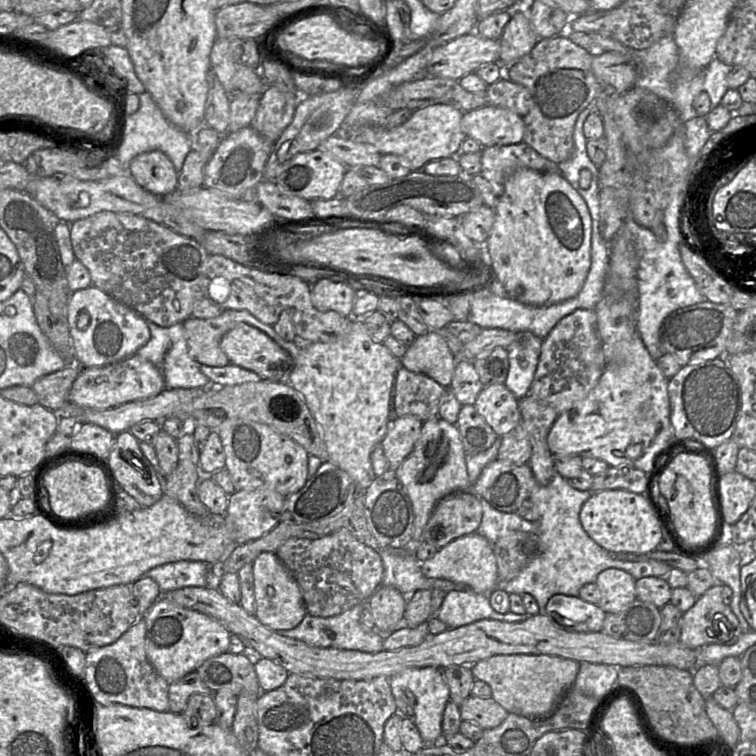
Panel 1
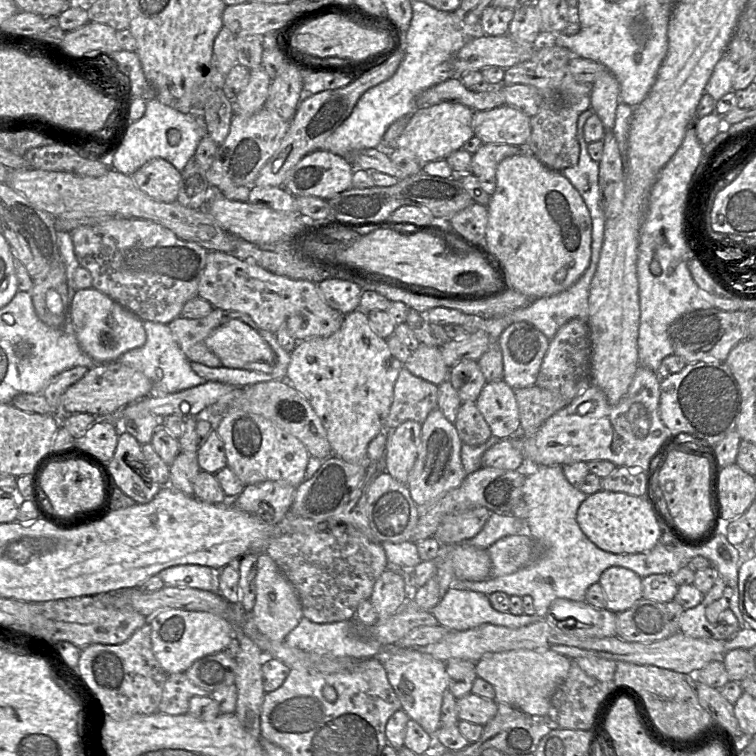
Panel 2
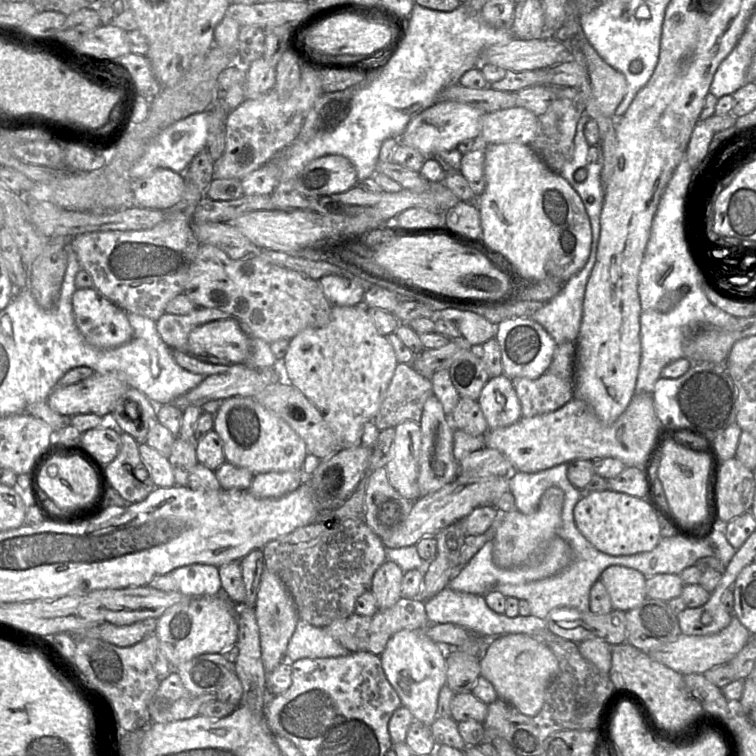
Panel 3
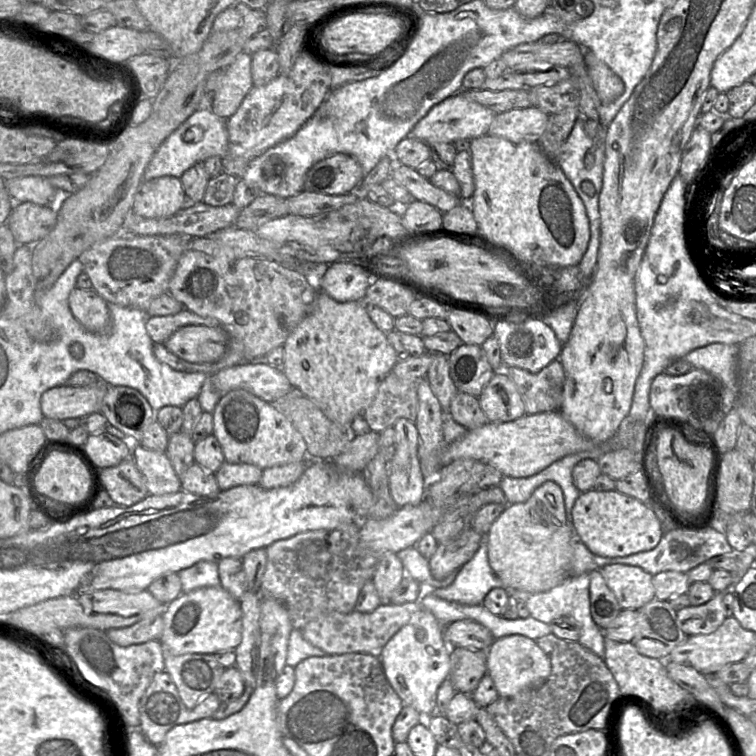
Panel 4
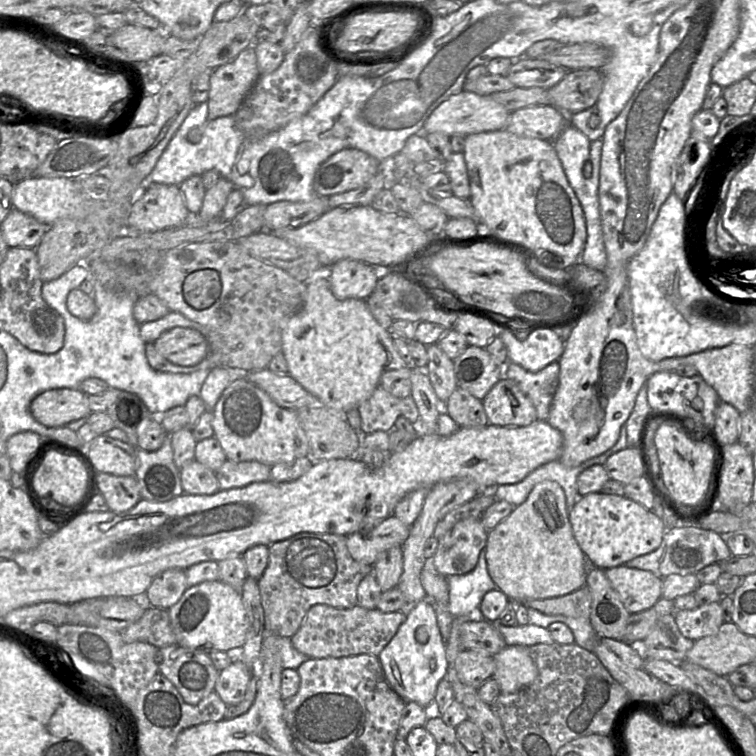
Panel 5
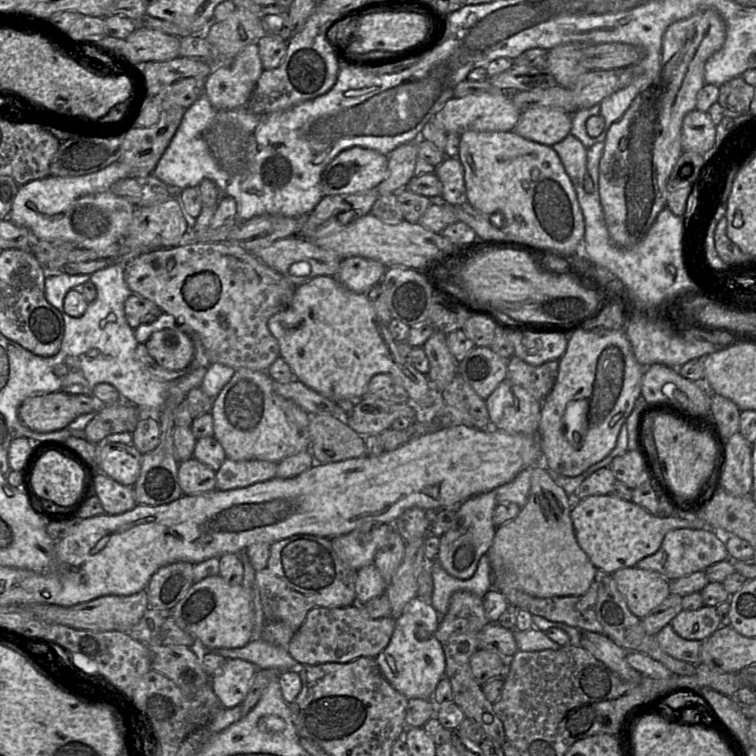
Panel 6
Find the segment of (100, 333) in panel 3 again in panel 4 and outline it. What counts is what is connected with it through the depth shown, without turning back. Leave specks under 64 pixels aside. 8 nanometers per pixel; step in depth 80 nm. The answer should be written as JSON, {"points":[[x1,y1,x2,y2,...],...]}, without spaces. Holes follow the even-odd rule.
{"points":[[74,288,69,294,68,303,71,313,86,330,103,333,109,329,108,304,93,289]]}

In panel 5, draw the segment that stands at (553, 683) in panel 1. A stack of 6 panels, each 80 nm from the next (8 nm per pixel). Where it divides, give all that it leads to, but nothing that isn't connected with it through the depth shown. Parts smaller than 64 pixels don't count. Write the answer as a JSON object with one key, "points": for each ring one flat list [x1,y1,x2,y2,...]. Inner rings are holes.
{"points":[[506,645,493,655,495,662,494,678,500,687,500,693,511,694,529,686,537,677,538,669,521,645]]}

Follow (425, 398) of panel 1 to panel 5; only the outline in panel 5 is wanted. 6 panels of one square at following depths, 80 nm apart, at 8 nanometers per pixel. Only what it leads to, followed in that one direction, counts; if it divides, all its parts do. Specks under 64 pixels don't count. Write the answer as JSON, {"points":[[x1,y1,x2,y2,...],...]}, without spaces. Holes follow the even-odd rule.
{"points":[[377,386,372,395,358,405,361,416,361,435,376,431,390,432,398,417,404,417,411,423,419,424,420,416,411,396,396,398,381,386]]}

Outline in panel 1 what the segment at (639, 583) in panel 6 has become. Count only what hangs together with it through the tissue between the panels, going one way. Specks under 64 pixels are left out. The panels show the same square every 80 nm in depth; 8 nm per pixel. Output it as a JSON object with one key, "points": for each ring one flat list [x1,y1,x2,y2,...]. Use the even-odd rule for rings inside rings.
{"points":[[607,568,596,577,595,583,601,592,598,606,606,613,618,613,637,599,636,579,618,568]]}

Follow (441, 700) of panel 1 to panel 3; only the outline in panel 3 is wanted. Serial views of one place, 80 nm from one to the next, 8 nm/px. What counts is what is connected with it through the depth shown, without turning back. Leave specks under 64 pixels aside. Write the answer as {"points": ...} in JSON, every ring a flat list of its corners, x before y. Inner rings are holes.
{"points":[[425,629,401,630,387,642,380,655,387,680,400,697,401,704,414,717,414,721,430,727,437,718,438,698,441,688,446,685,447,649,426,634]]}

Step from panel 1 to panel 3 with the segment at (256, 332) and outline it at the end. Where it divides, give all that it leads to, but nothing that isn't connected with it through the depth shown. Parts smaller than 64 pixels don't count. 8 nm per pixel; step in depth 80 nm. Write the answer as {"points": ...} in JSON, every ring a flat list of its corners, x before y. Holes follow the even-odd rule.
{"points":[[231,318,208,322,190,332,186,353,201,361,216,365,243,364,250,355,250,336,241,329,237,319]]}

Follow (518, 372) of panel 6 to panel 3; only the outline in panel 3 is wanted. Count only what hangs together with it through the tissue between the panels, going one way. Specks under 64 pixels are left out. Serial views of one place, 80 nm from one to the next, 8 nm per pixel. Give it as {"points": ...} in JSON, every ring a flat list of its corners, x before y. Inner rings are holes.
{"points":[[548,371,536,379,516,377,512,382,521,404,522,417,525,418,555,411,574,398,573,380,564,380]]}

